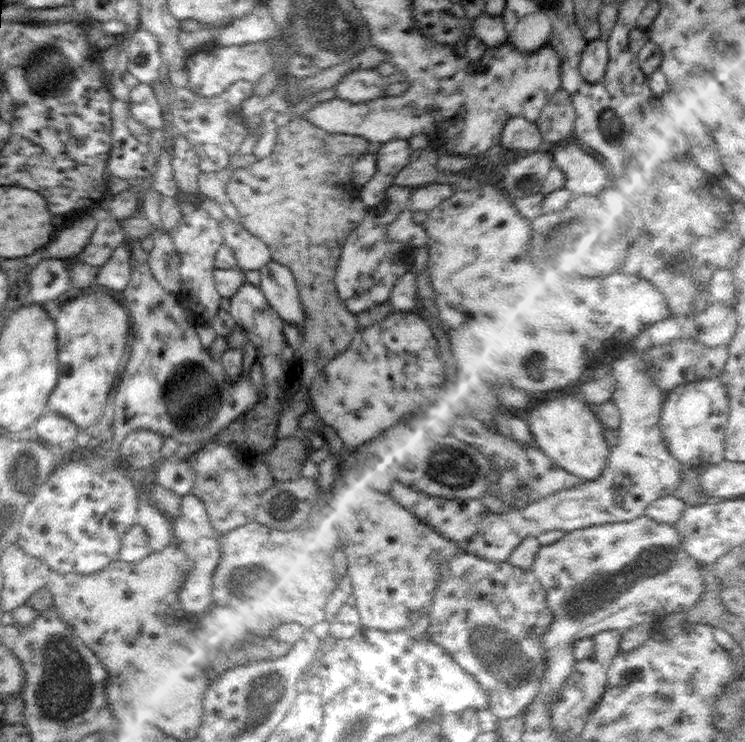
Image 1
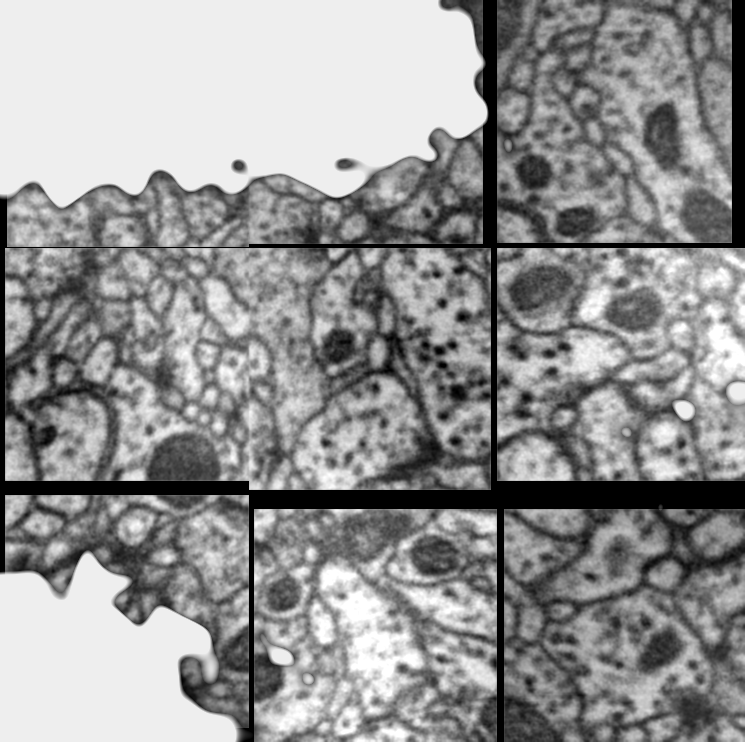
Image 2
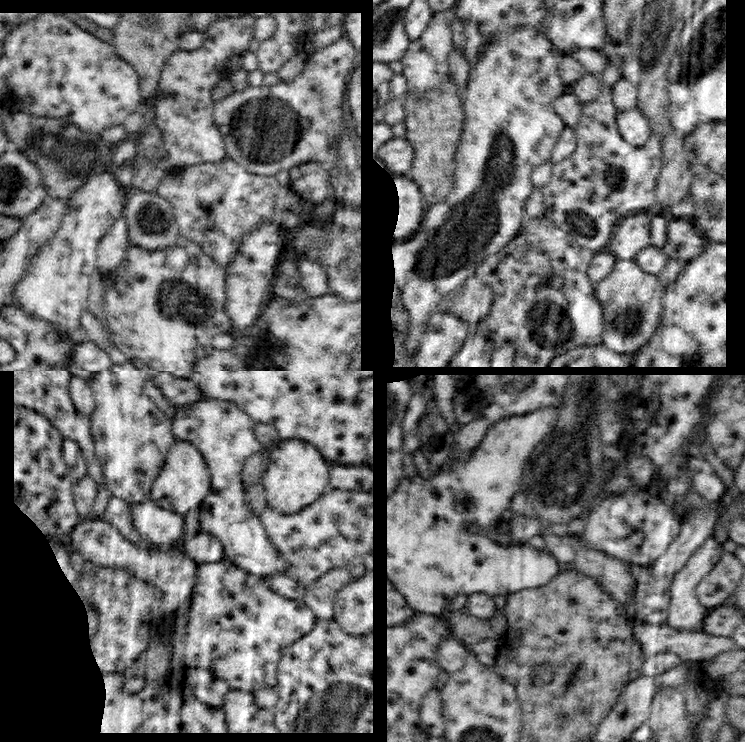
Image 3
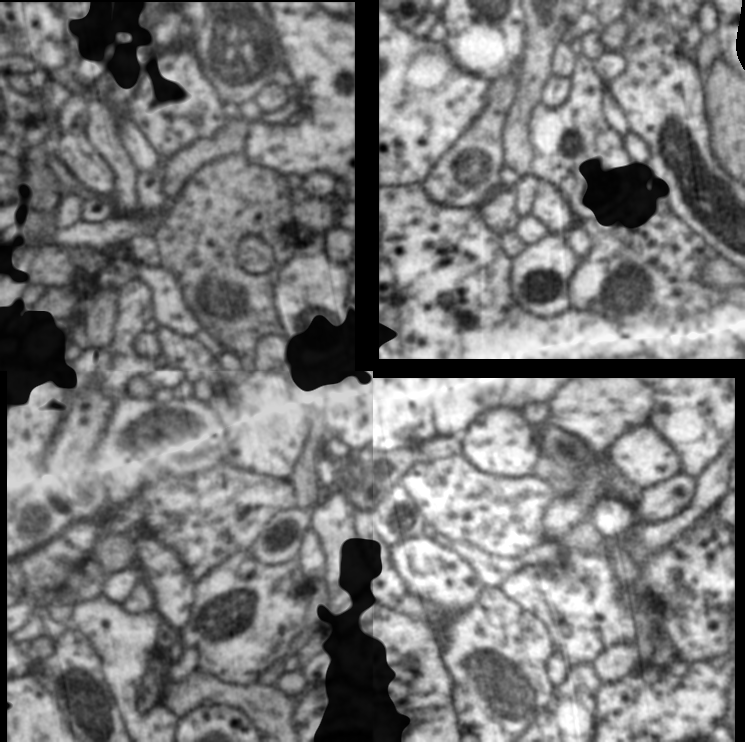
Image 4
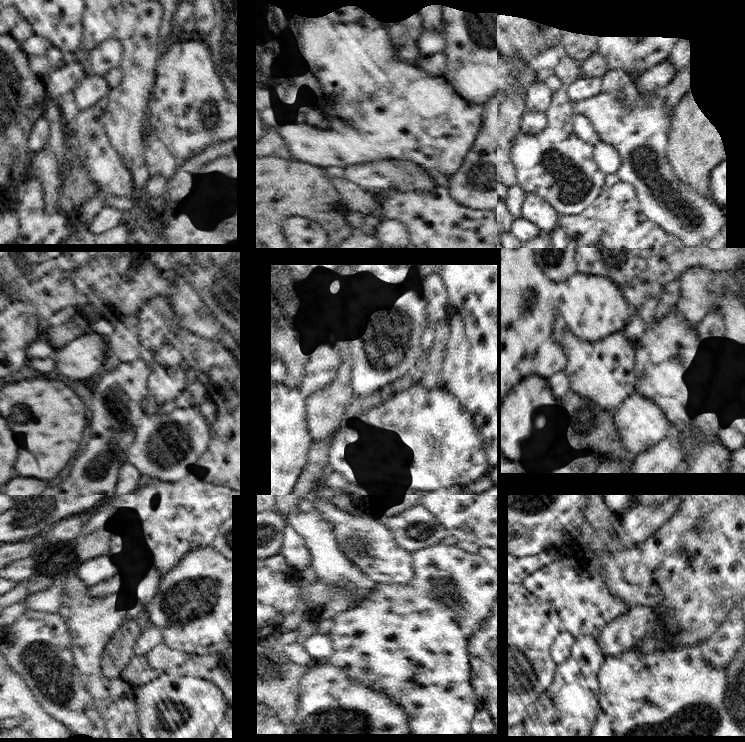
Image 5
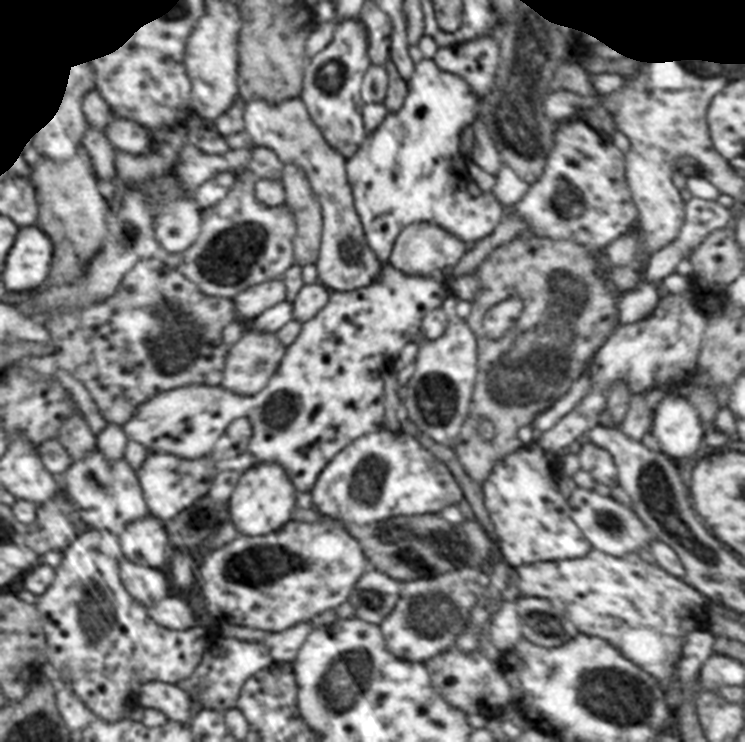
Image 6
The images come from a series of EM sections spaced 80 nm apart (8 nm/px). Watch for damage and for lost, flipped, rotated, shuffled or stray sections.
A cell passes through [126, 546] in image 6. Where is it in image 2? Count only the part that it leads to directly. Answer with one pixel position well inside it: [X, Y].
[668, 457]

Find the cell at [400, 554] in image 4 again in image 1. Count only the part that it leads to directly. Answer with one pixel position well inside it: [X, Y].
[640, 471]

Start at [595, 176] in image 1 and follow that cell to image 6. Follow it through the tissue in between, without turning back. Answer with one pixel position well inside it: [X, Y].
[250, 302]

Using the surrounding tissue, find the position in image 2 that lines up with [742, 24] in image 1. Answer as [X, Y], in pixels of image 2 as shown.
[686, 58]

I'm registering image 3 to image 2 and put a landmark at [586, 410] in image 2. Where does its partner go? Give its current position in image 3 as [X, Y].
[245, 425]

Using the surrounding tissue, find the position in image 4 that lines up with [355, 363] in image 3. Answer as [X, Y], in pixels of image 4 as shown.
[93, 669]

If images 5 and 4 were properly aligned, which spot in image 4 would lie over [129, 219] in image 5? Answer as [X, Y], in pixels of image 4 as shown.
[120, 216]

